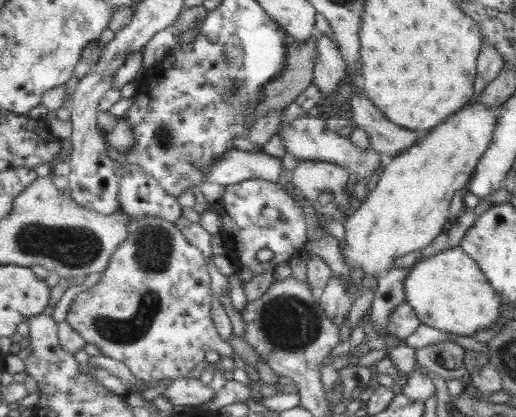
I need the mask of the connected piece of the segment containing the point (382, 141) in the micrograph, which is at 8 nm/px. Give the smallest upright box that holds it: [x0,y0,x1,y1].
[348,89,423,160]

